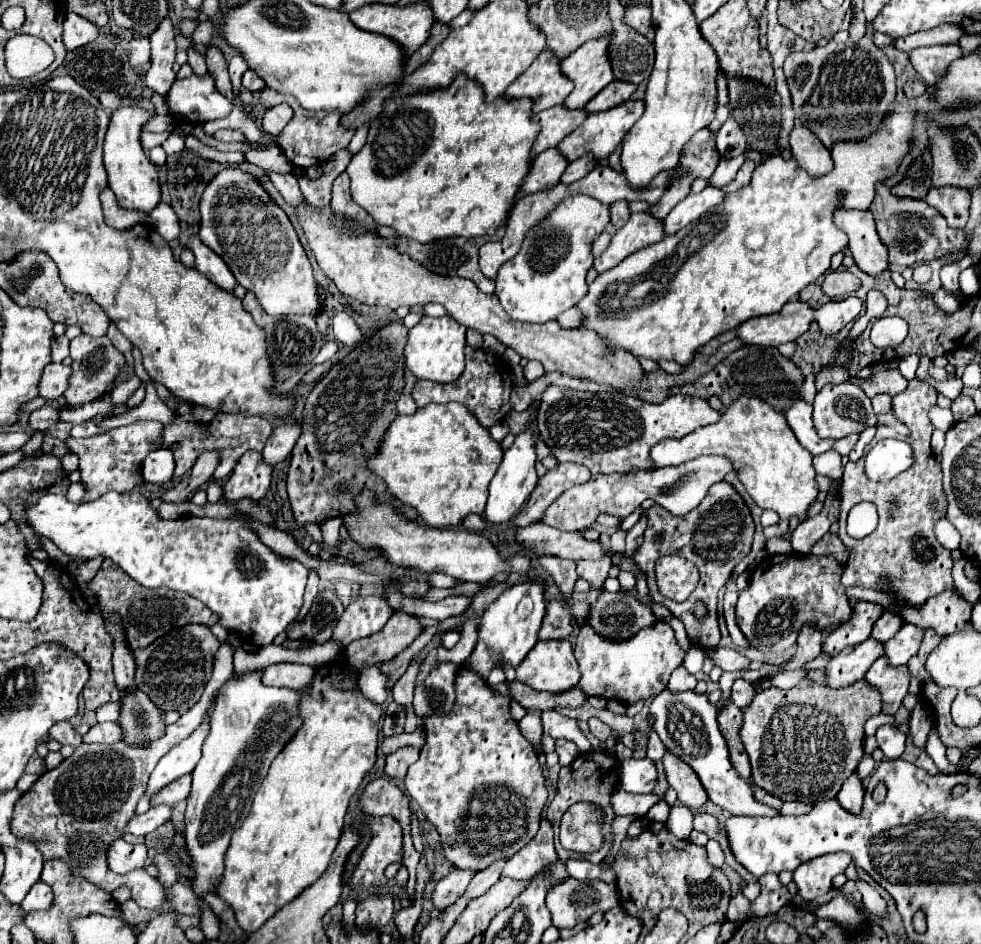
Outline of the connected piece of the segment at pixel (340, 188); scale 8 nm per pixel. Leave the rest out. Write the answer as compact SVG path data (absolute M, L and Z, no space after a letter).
M341 173L335 183L333 183L333 199L331 199L331 209L341 215L349 215L353 221L365 225L369 231L373 229L375 221L361 209L357 203L353 203L351 193L349 193L349 177L347 173Z

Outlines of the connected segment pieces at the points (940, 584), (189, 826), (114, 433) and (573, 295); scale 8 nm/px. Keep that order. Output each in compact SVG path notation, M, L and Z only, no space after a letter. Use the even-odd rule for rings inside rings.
M919 379L909 381L907 389L899 395L893 395L891 399L891 405L893 405L891 411L895 419L905 423L911 431L905 437L905 441L915 451L915 465L909 471L889 481L871 481L865 473L865 459L859 459L855 463L849 461L845 465L843 479L839 485L839 501L841 501L839 539L851 553L849 561L845 563L845 573L841 579L845 587L865 585L873 589L877 583L877 577L887 575L893 581L893 589L905 595L915 605L923 605L929 597L953 587L951 551L945 549L933 533L935 521L945 518L947 509L947 497L941 485L943 473L931 451L933 425L927 417L927 411L935 405L935 399L937 399L935 387ZM933 499L939 501L939 505L933 505ZM861 501L871 501L877 507L879 525L875 533L867 535L865 539L853 539L853 537L847 539L847 533L845 533L847 513L851 511L853 505Z
M261 671L247 675L231 675L227 683L219 689L215 709L209 719L209 735L203 743L203 757L193 771L193 787L187 797L187 813L185 813L185 841L191 851L191 863L195 871L195 881L191 887L197 895L205 895L207 891L215 891L219 879L223 875L223 855L227 851L227 843L233 831L243 823L251 809L253 795L257 793L261 779L267 775L271 761L279 755L279 751L295 737L303 719L299 715L299 699L301 693L287 687L267 687L261 683Z
M135 421L127 427L111 429L103 435L89 437L89 439L67 439L69 451L73 451L79 457L79 471L81 471L81 483L85 483L85 495L83 503L89 503L107 491L129 491L133 487L141 486L144 480L141 472L143 459L159 449L159 427L161 423L149 423L149 421Z
M565 197L523 239L519 253L509 259L495 279L495 295L507 315L517 321L545 323L575 307L587 295L585 275L593 265L591 243L609 225L609 205L593 197Z

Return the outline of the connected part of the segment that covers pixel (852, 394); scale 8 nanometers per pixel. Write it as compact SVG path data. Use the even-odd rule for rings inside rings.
M839 383L839 385L827 385L823 387L813 403L815 411L813 411L813 423L817 429L817 435L821 439L843 439L851 433L861 433L867 427L877 425L877 417L873 413L871 401L865 395L865 391L859 385L853 383Z

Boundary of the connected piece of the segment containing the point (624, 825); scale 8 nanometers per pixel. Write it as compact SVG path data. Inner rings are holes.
M639 815L615 817L615 821L611 823L611 831L613 831L613 845L611 845L609 853L607 853L607 857L603 859L603 861L607 861L609 865L613 863L613 857L617 855L617 851L619 851L619 847L621 847L621 841L627 837L627 829L629 829L629 825L631 825L635 819L639 819Z

